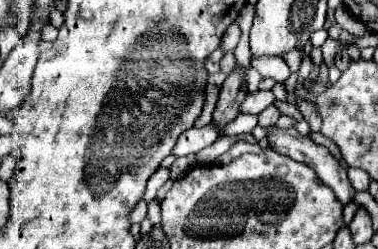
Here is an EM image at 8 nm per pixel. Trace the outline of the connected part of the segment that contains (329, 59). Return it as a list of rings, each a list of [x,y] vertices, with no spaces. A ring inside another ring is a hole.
[[[327,39],[327,41],[323,43],[323,47],[321,47],[325,63],[331,67],[331,65],[333,65],[333,59],[335,59],[335,55],[337,55],[337,51],[345,49],[347,45],[351,45],[351,43],[349,43],[349,41],[335,41],[335,39]]]

